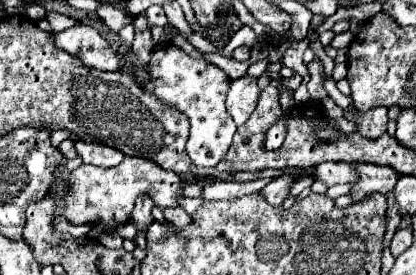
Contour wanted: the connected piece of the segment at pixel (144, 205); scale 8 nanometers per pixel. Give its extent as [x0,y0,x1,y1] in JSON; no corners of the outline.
[131,198,155,232]

